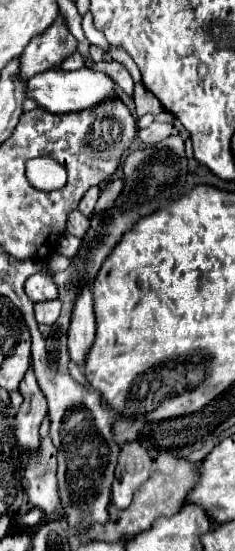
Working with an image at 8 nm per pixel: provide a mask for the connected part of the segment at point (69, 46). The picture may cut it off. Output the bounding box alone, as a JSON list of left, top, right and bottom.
[19,16,77,82]

